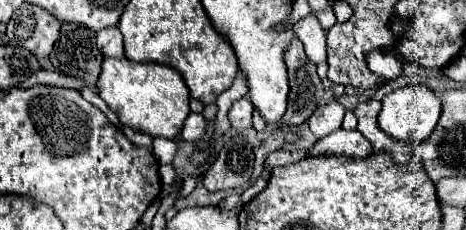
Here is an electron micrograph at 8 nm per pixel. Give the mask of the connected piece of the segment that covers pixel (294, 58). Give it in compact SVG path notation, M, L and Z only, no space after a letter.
M294 38L288 46L284 60L288 66L290 96L286 114L276 124L280 130L300 128L302 124L306 124L324 98L324 86L316 74L316 64L308 60L298 38Z

